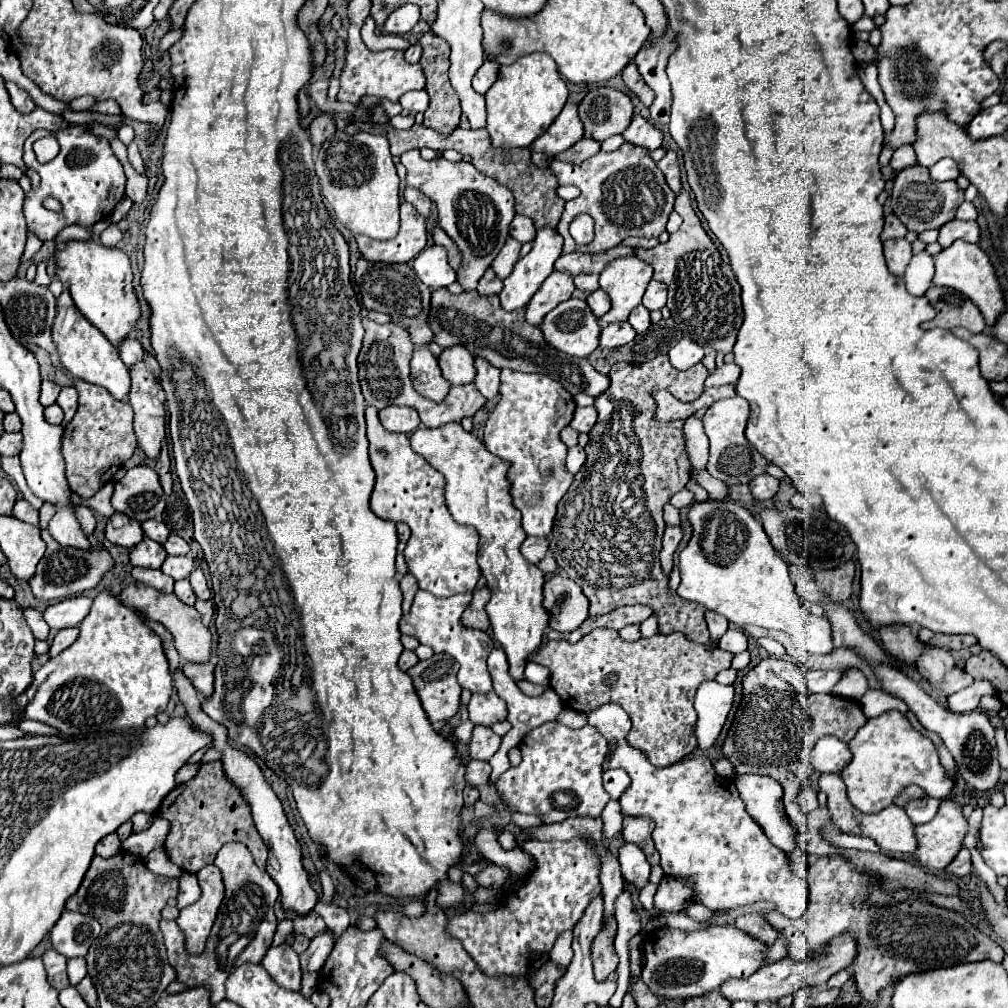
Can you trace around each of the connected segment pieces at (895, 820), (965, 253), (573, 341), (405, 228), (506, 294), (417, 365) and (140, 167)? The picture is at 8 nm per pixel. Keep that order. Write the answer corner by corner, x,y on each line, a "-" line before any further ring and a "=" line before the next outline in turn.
827,773
819,777
819,789
827,793
827,809
831,813
831,821
833,825
843,831
843,833
853,833
853,835
865,835
877,841
879,847
887,849
887,851
899,851
899,853
913,853
917,839
913,835
913,823
911,819
907,819
907,813
903,811
903,807
897,805
889,805
885,811
879,813
861,813
857,811
845,793
845,783
841,779
841,775
837,773
=
955,241
951,247
943,249
939,255
935,255
935,279
933,279
933,283
941,285
941,287
955,289
955,291
961,291
969,299
973,299
973,303
979,307
979,311
981,311
989,329
1007,311
1005,297
1001,293
1001,285
997,281
995,269
991,265
987,253
981,251
979,245
971,245
967,241
=
581,299
563,301
545,315
539,329
551,347
571,357
589,357
599,347
601,327
=
401,203
401,229
397,237
389,241
375,241
365,235
357,235
357,245
359,251
367,261
373,263
407,263
415,259
425,243
427,243
427,233
425,233
425,217
417,213
415,207
409,203
=
543,227
537,231
537,237
533,239
533,249
515,263
511,275
503,281
505,287
503,291
499,293
499,299
501,299
501,307
505,311
513,311
513,309
521,309
525,307
531,297
535,295
535,291
541,287
541,283
551,275
553,271
553,263
557,261
557,257
561,255
561,247
563,247
563,237
555,231
555,229
549,229
549,227
=
425,347
415,349
413,359
411,359
411,381
415,391
419,391
421,395
433,399
433,401
441,401
449,389
451,383
441,375
439,363
433,357
433,353
=
131,142
127,146
127,148
129,162
138,173
144,174
145,173
144,162
143,159
140,158
141,155
136,142

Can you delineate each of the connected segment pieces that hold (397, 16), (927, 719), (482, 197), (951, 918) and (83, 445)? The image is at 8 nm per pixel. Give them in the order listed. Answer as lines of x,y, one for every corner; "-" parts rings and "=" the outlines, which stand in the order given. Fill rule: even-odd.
403,5
397,11
393,11
385,21
385,31
403,35
413,29
413,25
419,21
419,7
415,5
=
873,665
883,689
899,699
903,699
907,703
907,707
917,715
917,719
921,721
921,725
925,729
931,729
935,733
939,733
939,737
943,739
945,747
951,751
955,763
957,763
957,773
961,775
961,779
977,789
977,791
989,791
999,783
999,761
997,761
997,745
995,745
995,731
993,725
989,723
987,715
983,715
981,711
971,711
971,713
953,713
949,711
945,705
937,703
931,695
927,695
923,691
921,685
917,685
915,681
911,681
905,673
901,673
895,667
877,667
=
417,149
403,153
399,159
407,167
407,185
421,189
435,203
439,227
457,243
461,251
463,265
457,271
457,281
465,287
465,291
473,291
509,237
509,225
515,215
513,193
495,183
495,179
481,175
465,161
451,163
443,157
425,161
=
807,855
805,879
811,889
811,901
805,915
789,919
781,915
775,905
775,911
763,917
786,937
788,956
799,962
820,953
831,937
851,931
859,947
853,977
865,1001
875,1001
883,987
909,973
961,965
963,959
967,963
979,959
991,959
995,963
1003,961
1003,949
965,921
963,915
921,899
895,901
891,891
883,891
875,879
869,881
867,875
851,871
843,859
=
73,379
73,385
79,395
79,409
63,431
61,455
71,491
87,499
113,479
123,463
133,455
137,439
133,433
133,409
129,403
117,401
107,389
89,385
81,379

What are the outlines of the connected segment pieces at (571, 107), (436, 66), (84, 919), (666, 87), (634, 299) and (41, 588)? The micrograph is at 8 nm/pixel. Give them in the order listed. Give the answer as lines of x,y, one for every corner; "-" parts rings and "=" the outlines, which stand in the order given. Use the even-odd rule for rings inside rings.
567,103
559,113
559,117
551,123
551,127
539,139
535,139
531,151
555,157
561,151
575,145
581,137
583,137
583,123
577,115
577,105
=
425,33
419,43
423,45
423,57
421,57
421,67
427,79
425,91
429,93
429,107
425,109
425,119
423,125
439,131
439,133
451,133
457,125
459,125
459,117
461,117
461,105
459,105
459,97
453,91
451,83
449,83
449,53
451,47
443,37
437,37
433,33
=
63,911
55,927
49,931
53,949
67,959
85,957
91,943
99,937
99,921
93,915
83,915
75,911
=
665,33
663,39
659,39
659,43
639,51
635,57
639,73
643,75
645,83
655,91
655,101
649,107
649,111
653,123
659,127
665,127
669,123
669,111
673,103
671,83
665,75
665,65
673,49
675,49
675,37
671,33
=
633,255
607,263
601,271
599,285
605,293
609,293
611,309
599,319
601,327
615,321
627,321
629,313
641,303
651,275
653,267
=
47,529
41,531
41,537
47,543
47,551
37,565
35,577
29,581
33,595
39,599
65,599
65,597
73,597
73,595
79,595
83,591
89,591
93,587
97,587
99,581
103,579
103,575
107,571
111,571
115,565
115,561
107,549
63,547
49,535

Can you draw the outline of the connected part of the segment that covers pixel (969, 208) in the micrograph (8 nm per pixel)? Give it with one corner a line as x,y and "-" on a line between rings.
963,201
961,207
957,209
957,217
959,217
961,221
975,221
975,219
977,219
977,209
973,207
973,203

